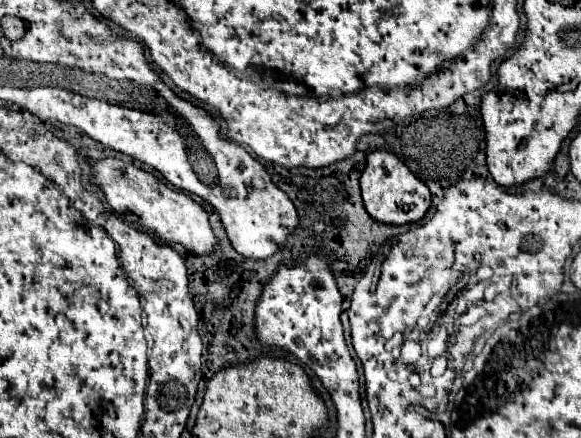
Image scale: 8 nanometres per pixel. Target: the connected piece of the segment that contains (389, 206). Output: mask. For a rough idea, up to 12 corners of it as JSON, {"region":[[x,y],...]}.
{"region":[[368,151],[360,177],[372,219],[420,221],[430,189],[392,151]]}

